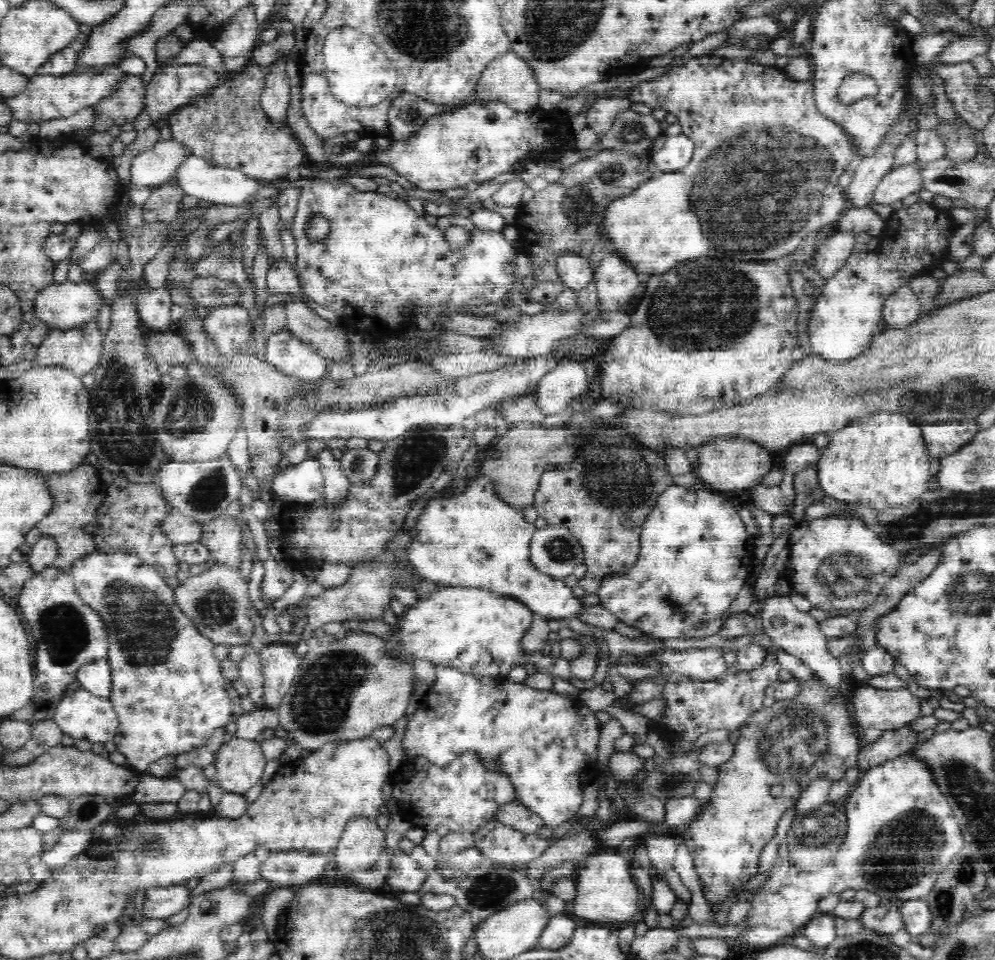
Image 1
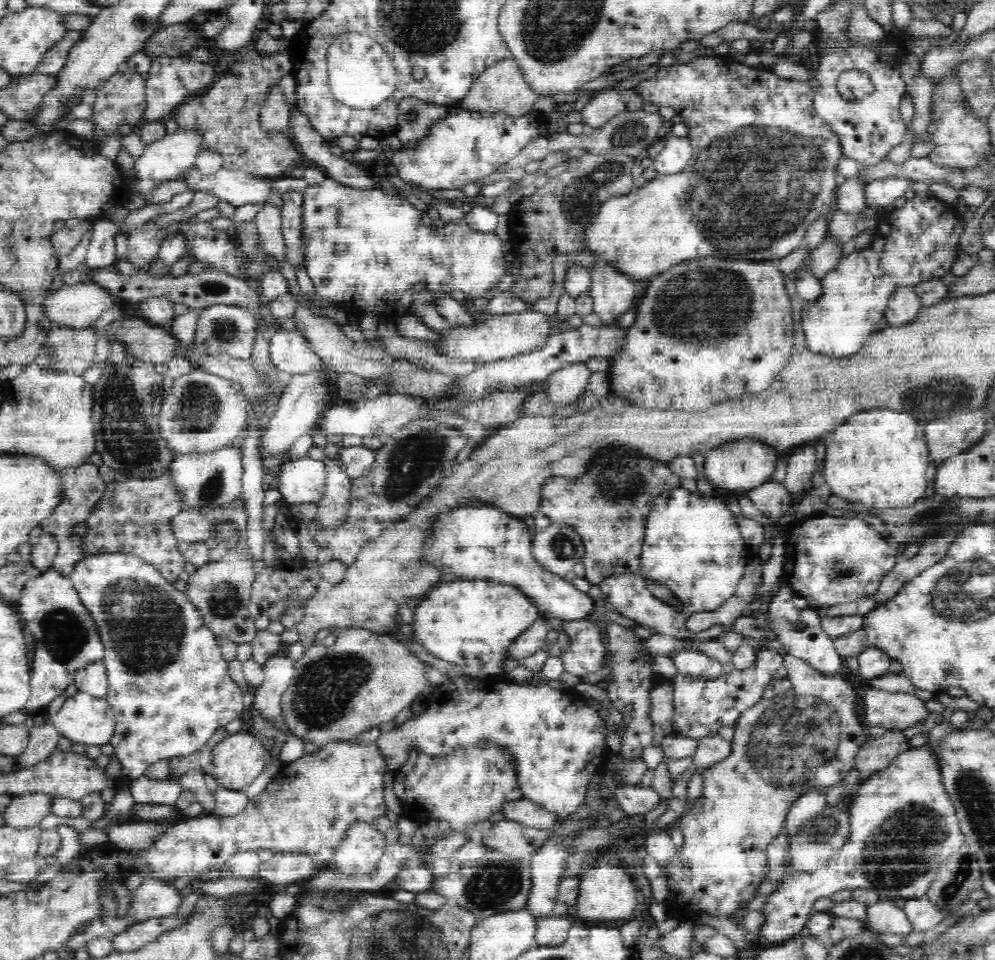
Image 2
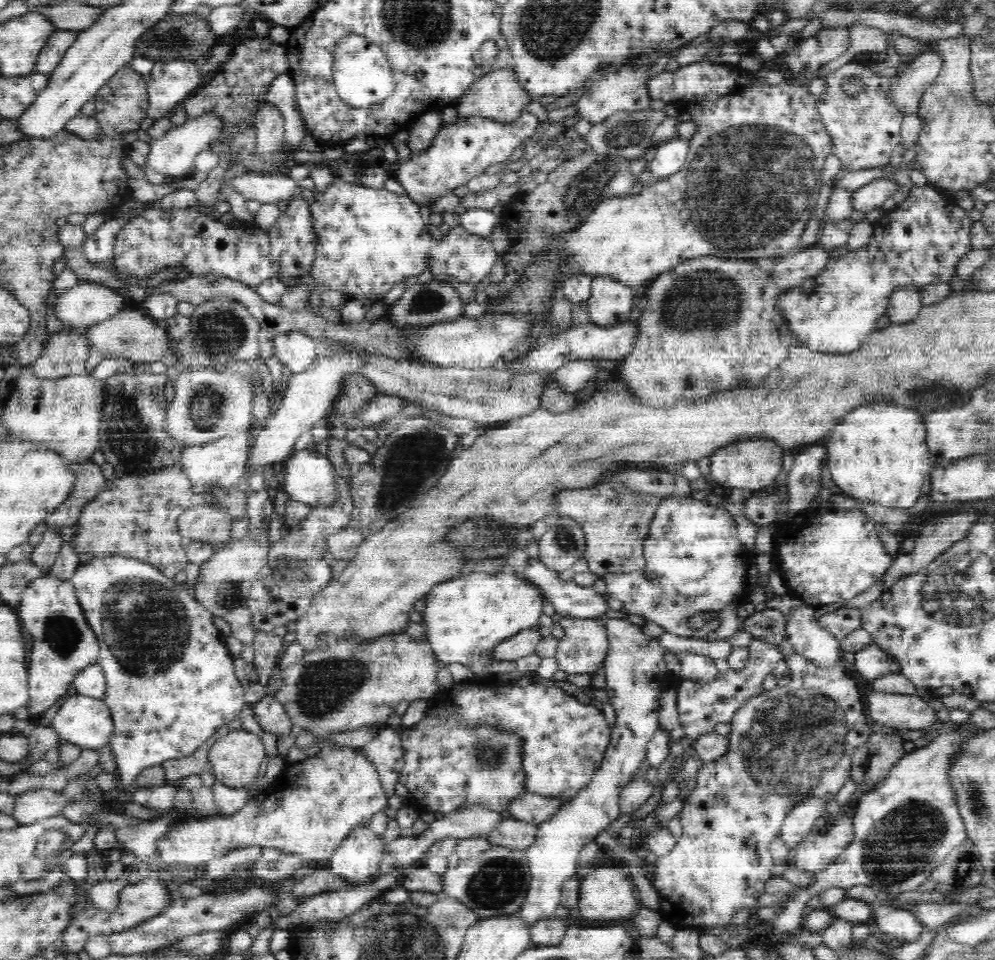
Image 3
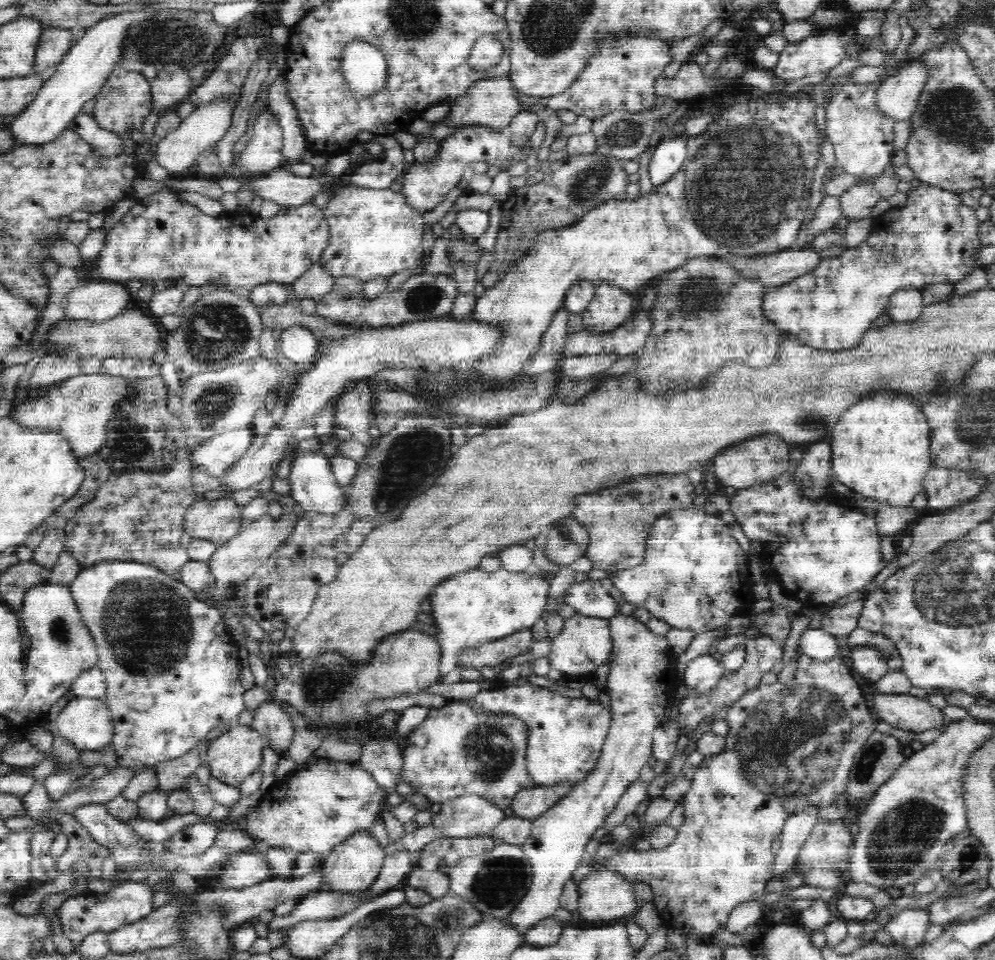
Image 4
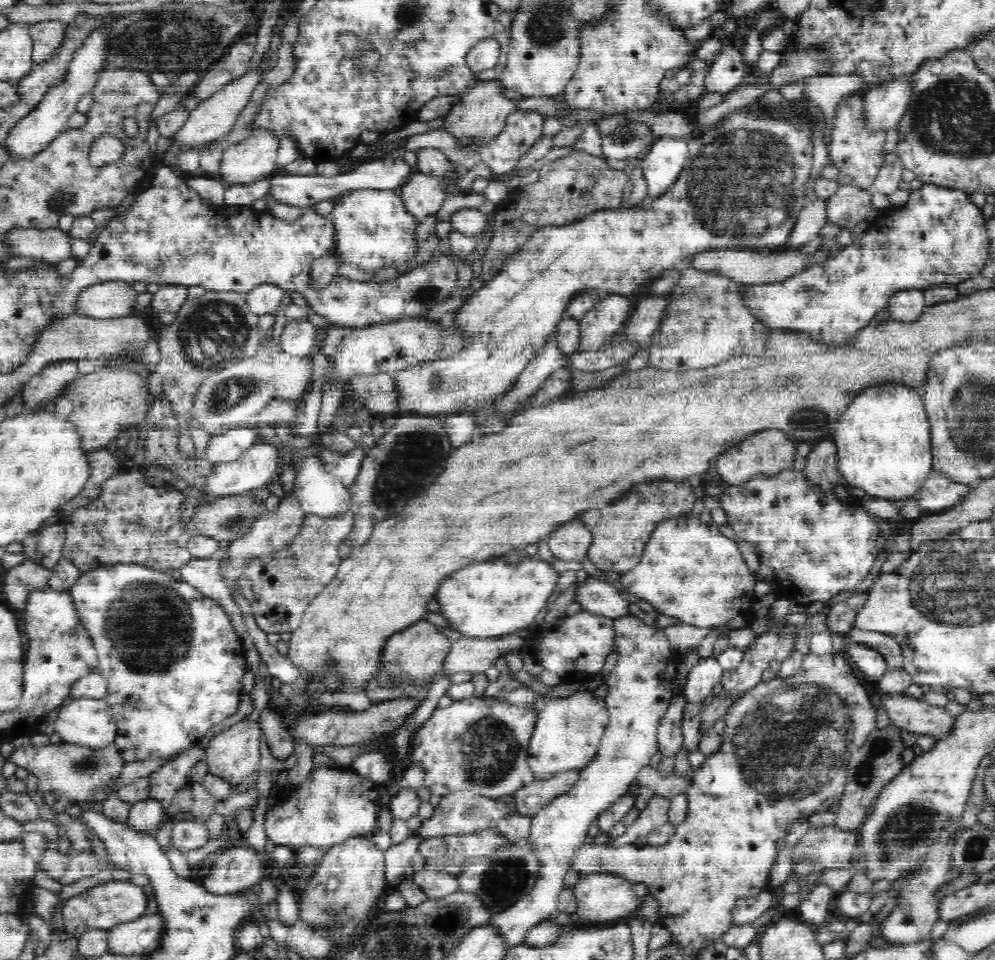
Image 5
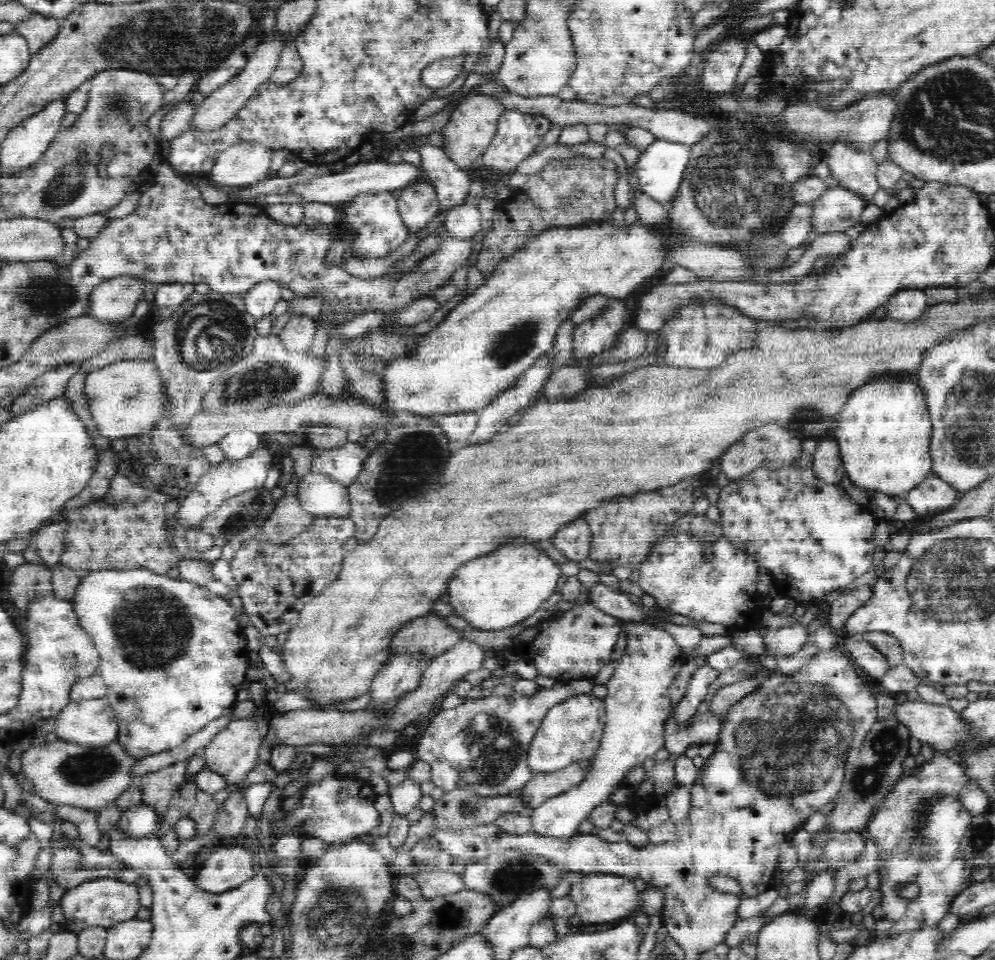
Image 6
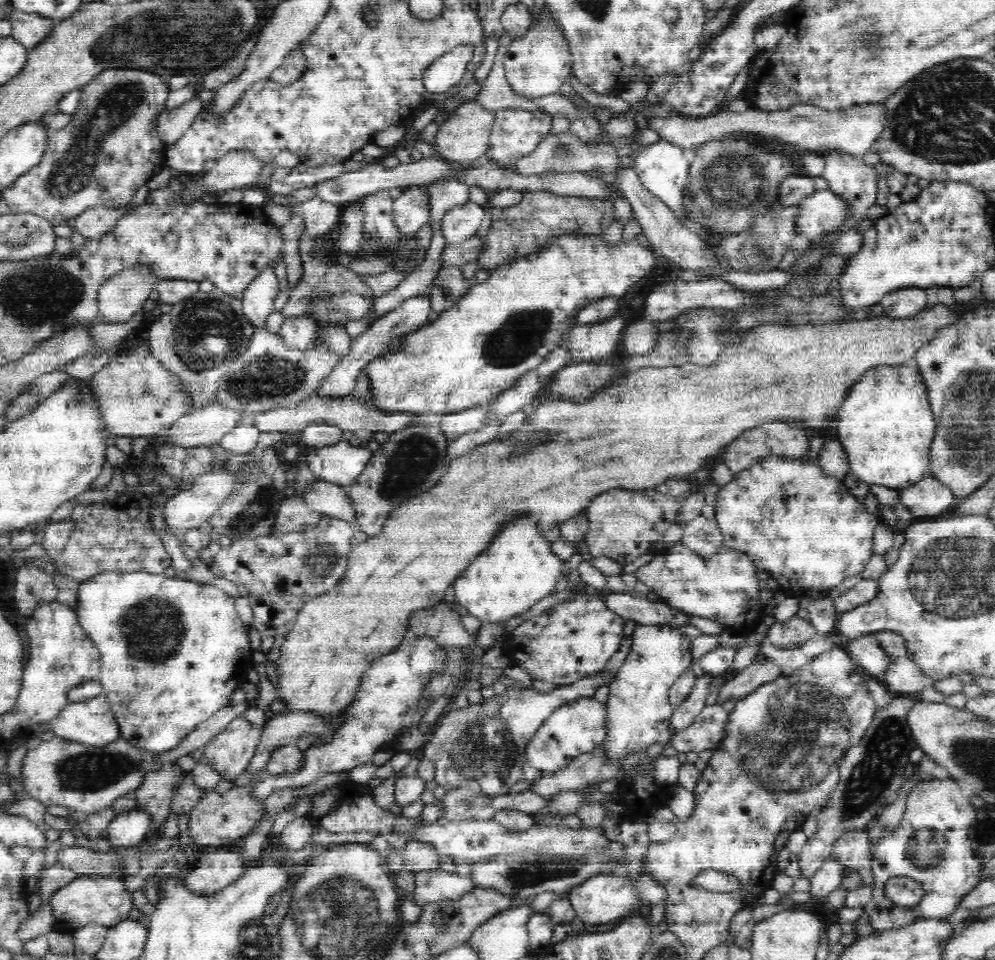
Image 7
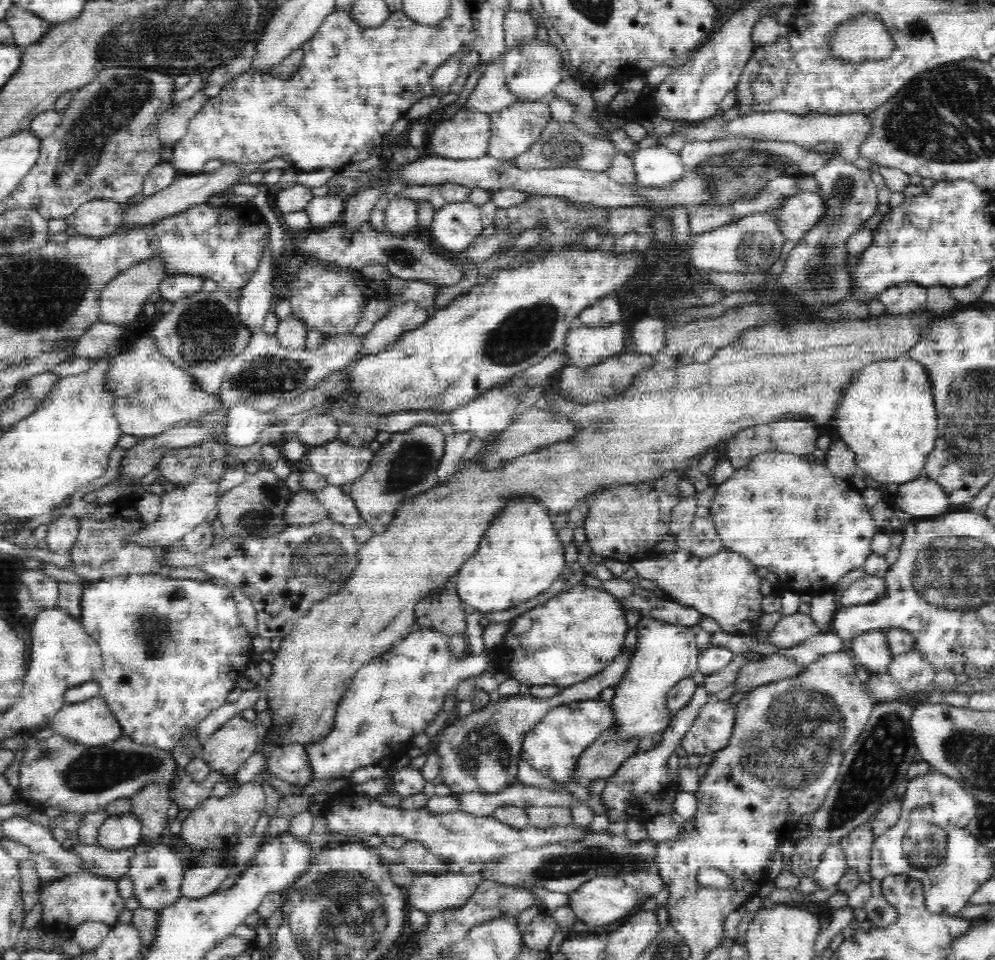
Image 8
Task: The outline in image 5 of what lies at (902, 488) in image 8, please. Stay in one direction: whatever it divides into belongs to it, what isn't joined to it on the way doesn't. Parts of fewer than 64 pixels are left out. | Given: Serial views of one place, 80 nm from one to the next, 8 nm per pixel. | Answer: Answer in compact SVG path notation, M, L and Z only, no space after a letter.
M931 471L924 484L916 491L911 498L916 500L918 508L921 508L922 512L932 513L958 506L970 488L959 486L956 482L944 478L942 474Z

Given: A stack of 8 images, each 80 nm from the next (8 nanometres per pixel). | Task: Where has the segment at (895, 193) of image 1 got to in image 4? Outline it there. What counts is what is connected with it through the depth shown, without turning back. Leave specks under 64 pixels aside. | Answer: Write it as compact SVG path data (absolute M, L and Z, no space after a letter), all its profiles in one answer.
M852 185L848 186L842 194L838 194L838 211L840 218L852 222L853 220L862 220L869 215L870 209L880 196L870 187L870 185Z

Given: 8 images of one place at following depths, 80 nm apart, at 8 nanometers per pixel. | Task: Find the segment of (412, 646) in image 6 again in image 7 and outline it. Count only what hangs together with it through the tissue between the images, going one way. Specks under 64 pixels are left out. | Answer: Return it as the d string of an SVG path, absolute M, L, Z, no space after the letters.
M442 600L434 606L418 608L410 618L409 635L430 634L440 639L444 645L457 645L466 649L471 646L471 636L462 625L462 616L454 604Z

